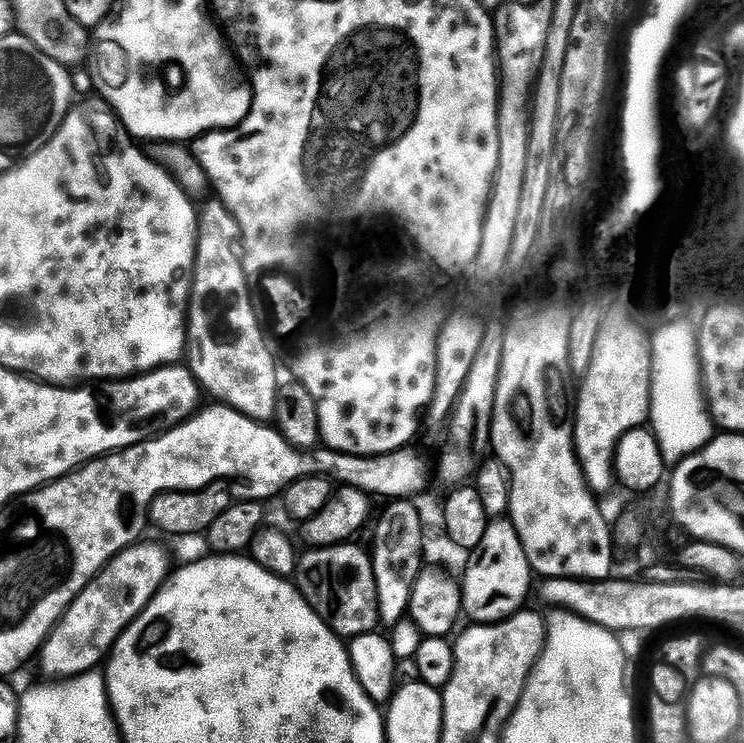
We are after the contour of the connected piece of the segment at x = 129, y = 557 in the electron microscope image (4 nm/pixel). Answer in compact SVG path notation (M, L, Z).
M137 542L132 547L122 550L95 576L78 594L78 598L67 610L64 617L57 622L52 633L45 640L43 648L38 653L40 668L48 678L71 678L80 676L83 672L99 669L111 653L116 640L124 631L140 617L140 611L156 597L156 593L164 586L164 581L170 575L168 556L156 544Z

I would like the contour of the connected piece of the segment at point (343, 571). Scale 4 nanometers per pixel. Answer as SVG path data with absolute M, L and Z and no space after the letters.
M356 542L331 544L328 548L308 550L296 561L294 583L309 606L324 620L324 623L341 638L364 636L367 632L377 631L380 624L380 607L378 606L378 590L374 578L374 566L371 555L356 545Z

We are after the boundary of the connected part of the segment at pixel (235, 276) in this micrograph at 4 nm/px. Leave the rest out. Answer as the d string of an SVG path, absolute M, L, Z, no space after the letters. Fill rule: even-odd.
M213 198L205 208L199 209L196 266L192 274L192 290L186 317L186 364L192 369L192 375L196 377L201 389L216 399L213 401L235 408L251 420L268 422L276 415L278 369L268 348L245 261L237 248L235 239L239 231L239 224L223 200Z

